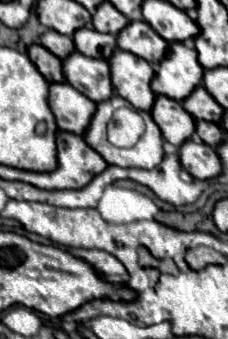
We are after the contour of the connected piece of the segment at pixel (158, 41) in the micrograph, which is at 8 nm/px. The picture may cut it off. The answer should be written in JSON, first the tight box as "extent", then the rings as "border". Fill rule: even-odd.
{"extent":[117,20,167,64],"border":[[[131,20],[119,34],[117,34],[117,48],[127,50],[149,64],[159,64],[159,60],[167,52],[167,42],[143,20]]]}

